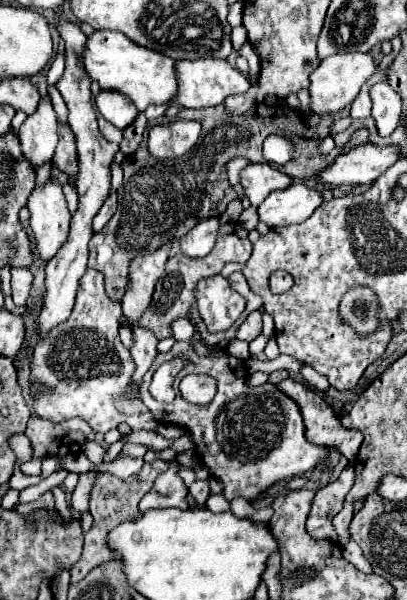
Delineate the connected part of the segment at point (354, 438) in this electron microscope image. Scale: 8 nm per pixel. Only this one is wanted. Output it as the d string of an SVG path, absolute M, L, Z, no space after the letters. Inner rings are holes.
M285 379L281 383L277 383L277 389L283 389L283 393L287 393L289 399L297 401L299 409L301 409L301 415L303 415L303 421L305 421L305 437L315 443L315 445L333 445L337 447L349 461L353 461L357 457L357 451L363 443L363 433L361 431L349 431L341 425L341 421L335 417L333 409L325 403L325 399L317 393L313 393L305 383L297 383L293 379Z

